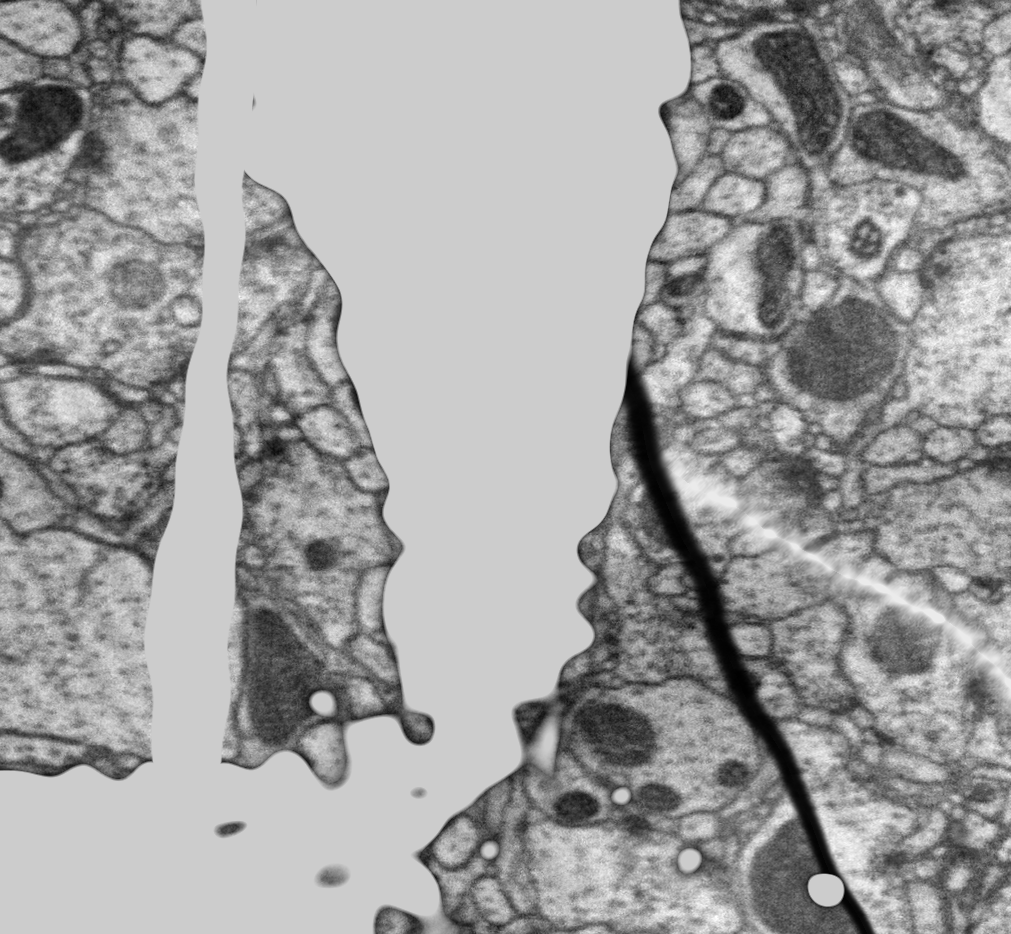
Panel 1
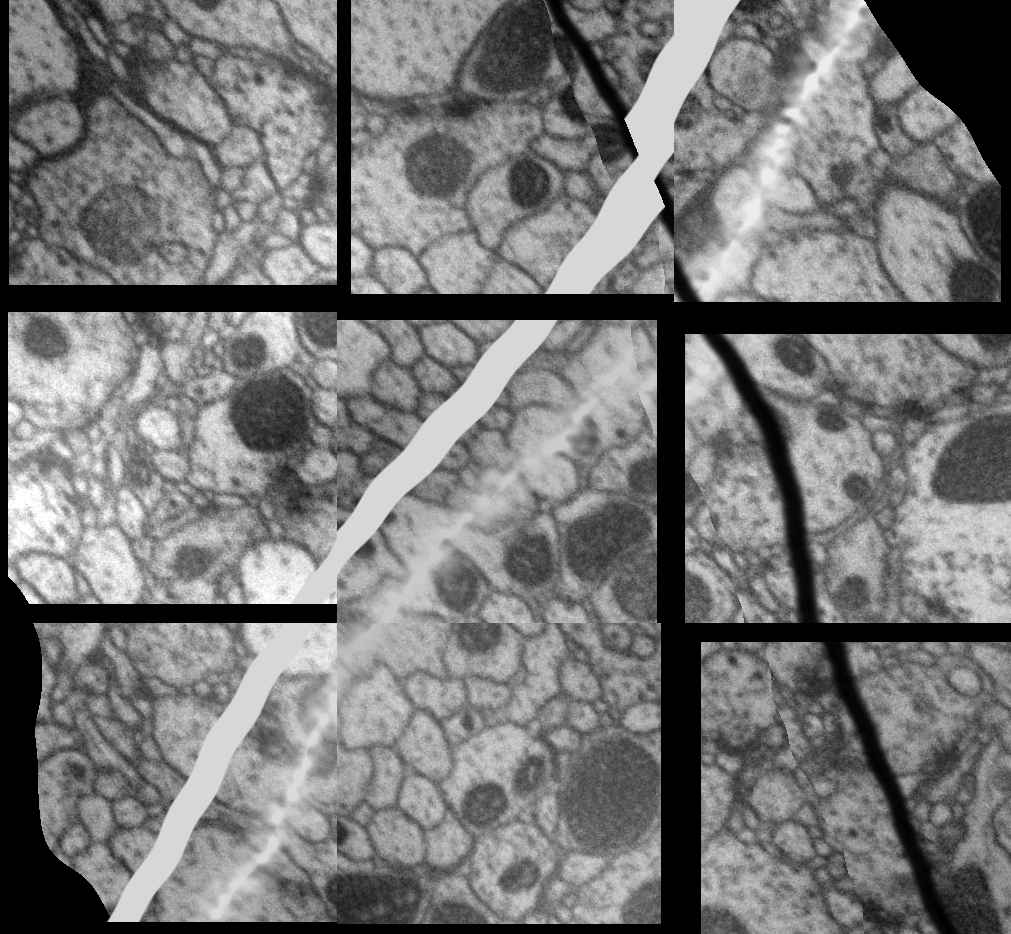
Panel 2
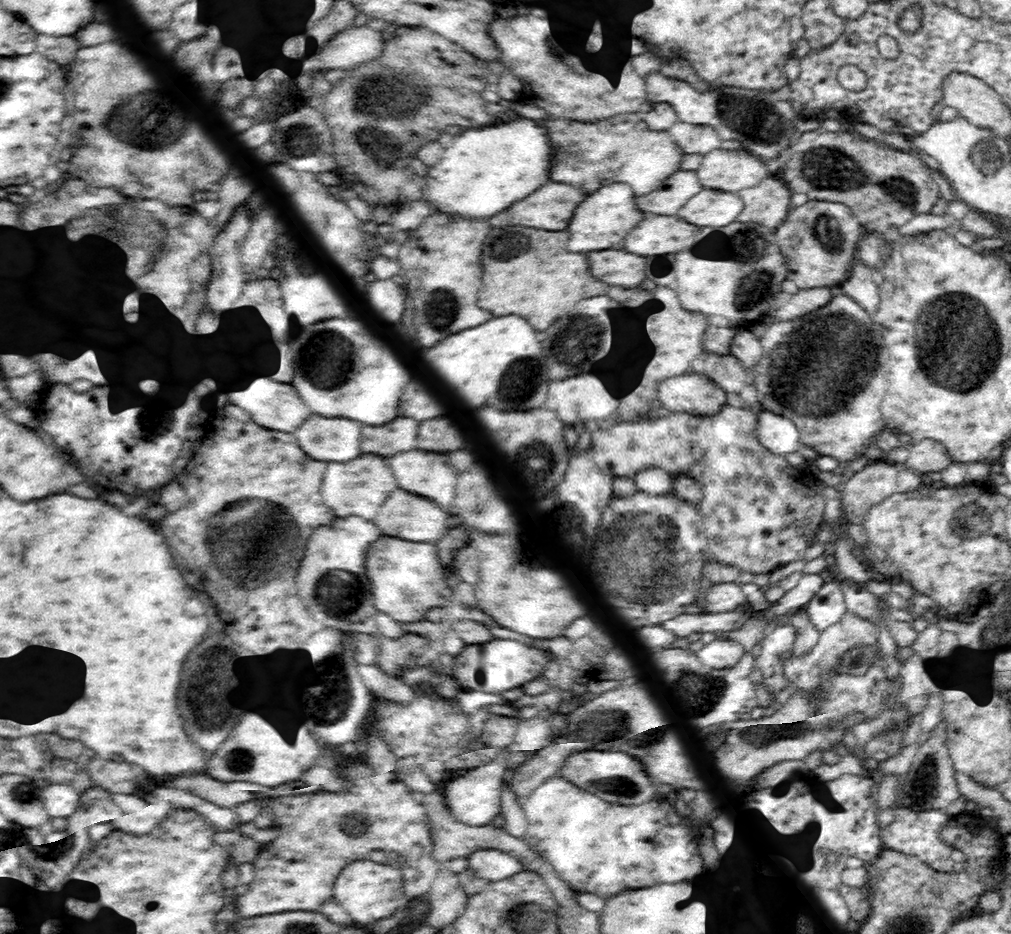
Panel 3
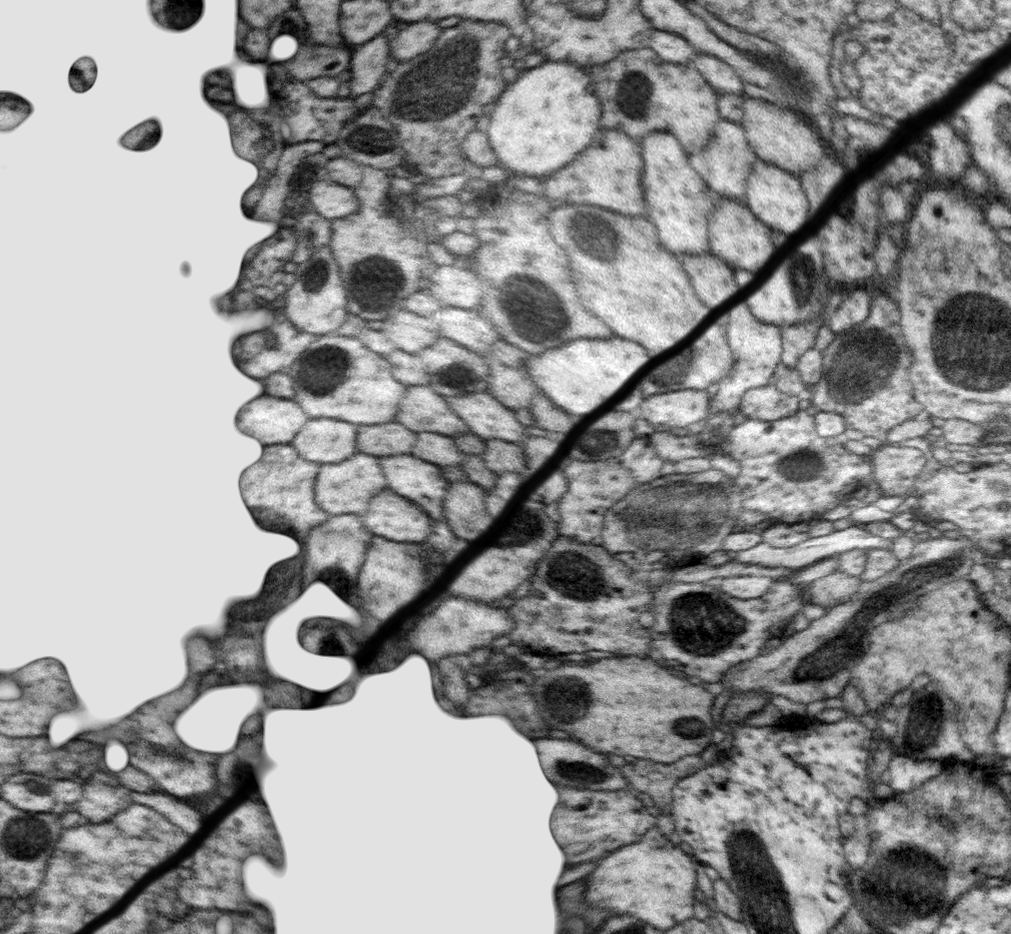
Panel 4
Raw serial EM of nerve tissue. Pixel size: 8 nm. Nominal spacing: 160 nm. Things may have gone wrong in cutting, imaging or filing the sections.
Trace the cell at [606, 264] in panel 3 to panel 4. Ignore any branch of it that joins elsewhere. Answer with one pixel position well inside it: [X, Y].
[719, 288]

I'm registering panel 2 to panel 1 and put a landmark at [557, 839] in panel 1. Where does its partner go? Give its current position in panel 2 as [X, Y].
[788, 284]

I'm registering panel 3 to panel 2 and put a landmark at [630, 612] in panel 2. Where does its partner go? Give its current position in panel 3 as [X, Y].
[656, 530]

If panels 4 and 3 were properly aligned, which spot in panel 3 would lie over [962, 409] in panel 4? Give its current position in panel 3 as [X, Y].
[936, 415]

